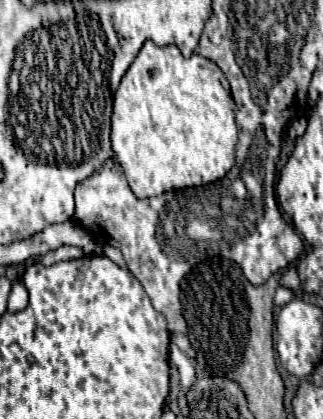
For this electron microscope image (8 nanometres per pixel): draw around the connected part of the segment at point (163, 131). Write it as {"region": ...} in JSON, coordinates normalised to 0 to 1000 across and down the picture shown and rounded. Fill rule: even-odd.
{"region":[[[458,95],[350,224],[347,356],[384,401],[409,458],[427,473],[464,473],[520,453],[632,444],[693,425],[731,391],[737,305],[724,277],[731,248],[712,224],[712,200],[656,143],[607,124],[570,138],[545,110],[495,115]]]}

